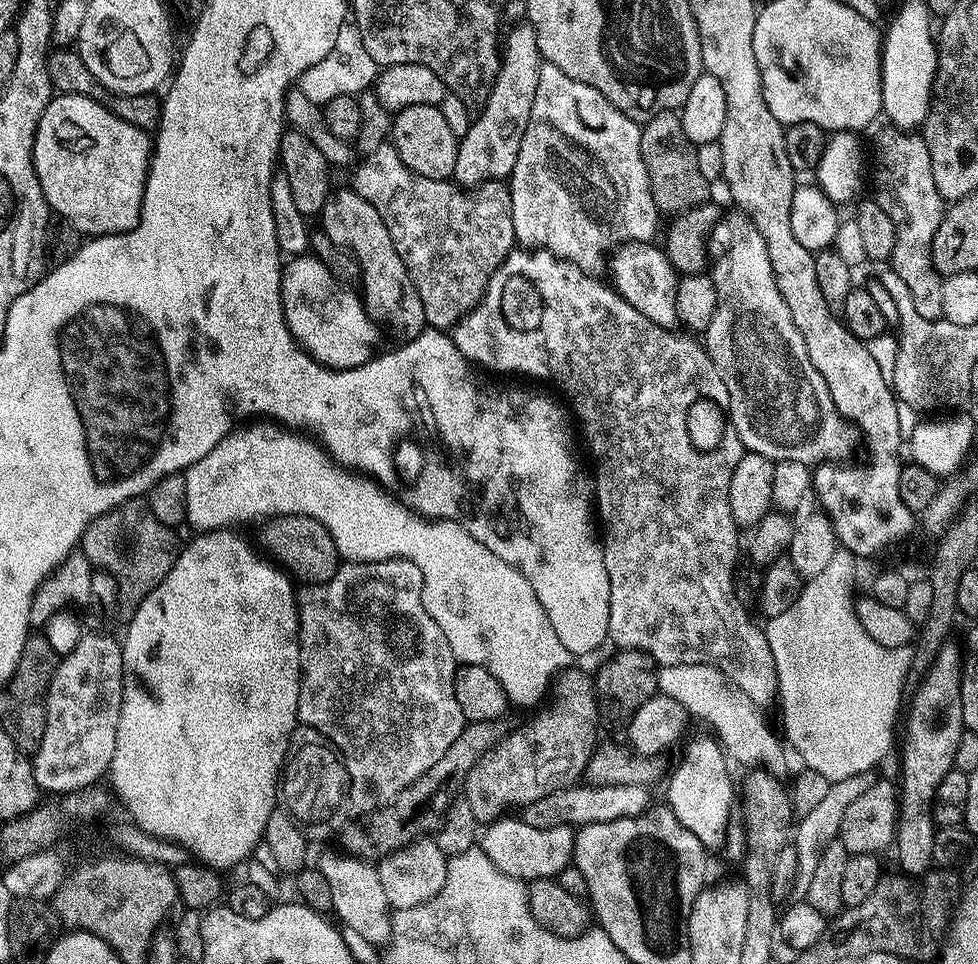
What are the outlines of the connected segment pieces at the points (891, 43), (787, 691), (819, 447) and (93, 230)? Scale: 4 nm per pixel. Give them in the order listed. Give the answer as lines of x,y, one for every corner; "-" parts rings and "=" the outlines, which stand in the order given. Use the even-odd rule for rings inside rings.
902,22
904,24
892,24
888,28
886,28
886,37
882,46
882,65
880,72
880,89
882,90
882,112
886,117
889,116
889,121
892,121
896,124
903,124
902,122
916,122
916,124
923,123
923,121
928,116
928,108
932,104
932,83
934,82
934,78
936,77
936,57
938,55
938,44
934,39
933,33
932,36
928,33
928,24
924,22
=
837,547
834,558
830,558
830,563
823,568
817,576
811,577
803,585
800,596
788,609
782,611
776,617
767,621
768,629
765,630
764,636
768,639
768,650
772,654
772,666
774,671
778,674
778,682
780,686
780,695
778,697
779,707
784,707
784,732
788,735
790,743
796,747
798,755
804,759
803,767
810,772
817,772
822,774
822,778
826,778
829,782
834,780
841,780
842,778
850,778
859,772
871,771
892,748
892,735
897,735
898,726
896,730
896,715
898,717
902,712
902,702
900,706
900,699
905,699
904,694
904,679
910,676
910,669
912,667
913,649
906,648
887,648
882,646
870,638
870,634
866,632
860,621
859,614
856,612
856,605
854,603
854,595
852,596
852,575
856,572
856,564
858,564
858,557
846,547
=
741,219
741,224
733,226
732,241
729,242
728,249
724,252
724,257
715,264
716,261
711,265
710,275
713,282
716,283
718,303
716,313
706,333
706,339
708,339
708,342
706,341
706,349
709,358
713,360
713,366
717,368
718,374
721,375
722,382
726,384
726,394
729,395
726,409
727,417
736,427
738,438
741,439
745,449
749,452
762,454
773,462
789,460
790,462
802,462
809,466
819,466
829,462
847,461
844,459
856,448
857,429
836,408
834,398
826,384
826,378
822,378
822,374
818,372
814,362
810,362
810,354
806,354
806,342
802,342
802,334
798,334
798,326
794,326
794,318
790,318
790,309
787,308
786,302
778,290
778,282
774,278
774,270
770,266
770,254
766,254
766,242
762,242
762,234
758,234
758,230
748,219
=
56,94
48,101
38,122
32,161
48,207
59,219
72,224
88,238
117,236
119,232
129,232
140,224
153,147
145,129
118,118
118,114
108,109
107,103
85,96

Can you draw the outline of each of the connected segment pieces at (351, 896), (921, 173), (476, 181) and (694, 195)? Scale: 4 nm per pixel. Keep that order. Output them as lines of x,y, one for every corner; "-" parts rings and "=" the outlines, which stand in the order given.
324,852
318,861
320,872
326,874
326,882
330,882
330,890
334,894
332,912
335,919
349,933
357,932
368,944
383,945
392,933
392,919
386,890
382,890
380,876
367,859
344,852
=
888,126
876,140
876,177
872,180
874,199
896,227
896,241
890,266
906,282
910,298
914,298
914,310
922,318
941,319
942,286
944,281
933,264
932,243
938,234
938,226
946,211
946,201
941,196
930,162
930,150
923,135
916,132
899,132
896,126
=
522,22
517,28
509,30
505,40
503,37
500,69
490,90
490,98
479,109
478,115
468,127
468,133
458,140
460,149
454,176
461,185
478,186
483,182
511,177
514,162
518,162
522,134
526,134
526,126
530,122
541,63
538,38
530,23
=
659,112
643,121
640,130
640,153
646,162
646,170
652,187
652,197
657,213
681,214
709,203
710,182
702,178
696,157
697,145
688,141
682,130
682,122
676,112

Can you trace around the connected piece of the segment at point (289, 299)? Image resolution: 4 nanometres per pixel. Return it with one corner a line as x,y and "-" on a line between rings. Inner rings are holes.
314,254
293,256
280,273
280,306
293,340
328,368
357,368
371,360
376,344
376,321
368,317
363,299
330,274

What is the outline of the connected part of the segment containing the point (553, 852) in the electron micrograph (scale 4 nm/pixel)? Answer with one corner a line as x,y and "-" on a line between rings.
501,818
491,821
488,828
483,829
478,846
506,874
515,880
531,882
541,878
554,878
563,868
569,867
572,860
572,842
574,832
571,827
557,826
555,828
535,828
522,818

